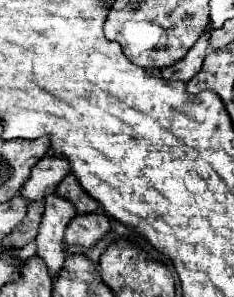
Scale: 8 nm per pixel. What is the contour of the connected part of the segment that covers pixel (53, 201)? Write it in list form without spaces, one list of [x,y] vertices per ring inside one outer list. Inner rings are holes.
[[[57,195],[45,197],[45,213],[37,235],[37,255],[45,261],[49,273],[55,277],[65,261],[63,233],[69,221],[75,217],[75,207]]]

